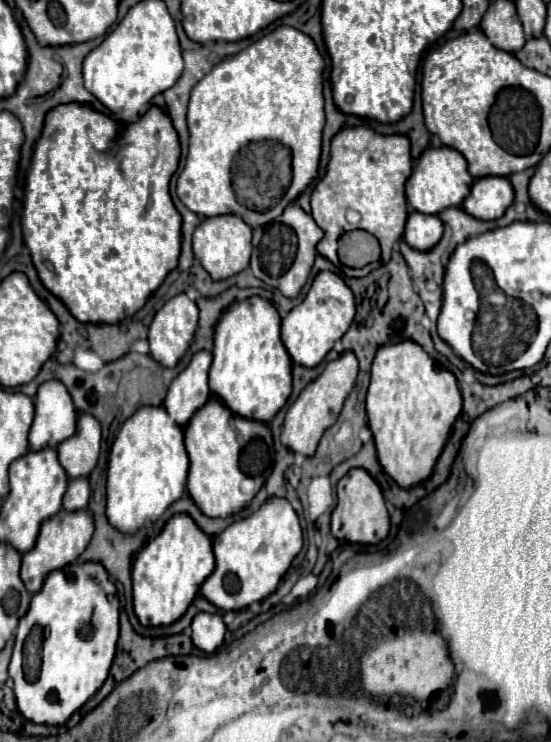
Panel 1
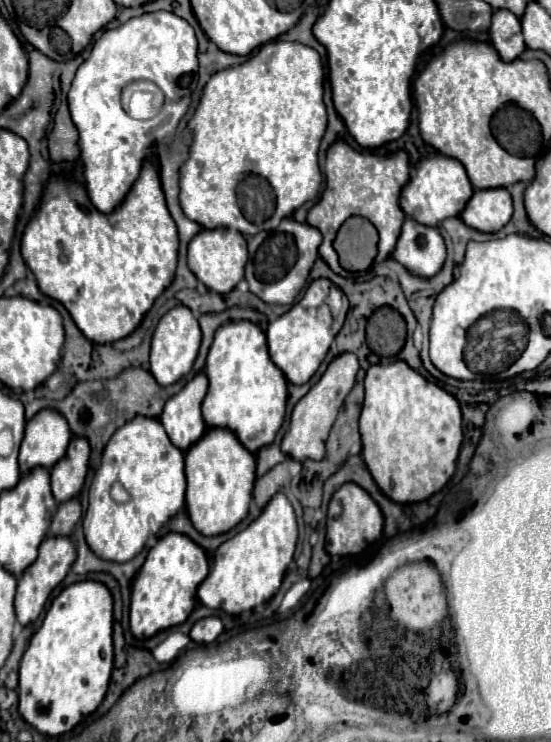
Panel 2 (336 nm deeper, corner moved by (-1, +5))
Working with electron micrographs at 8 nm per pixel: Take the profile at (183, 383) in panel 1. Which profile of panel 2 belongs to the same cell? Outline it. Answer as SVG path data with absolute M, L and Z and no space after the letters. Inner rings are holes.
M198 373L180 393L166 401L160 423L164 425L172 445L180 451L188 451L206 433L200 413L200 403L206 397L206 391L208 379L204 373Z

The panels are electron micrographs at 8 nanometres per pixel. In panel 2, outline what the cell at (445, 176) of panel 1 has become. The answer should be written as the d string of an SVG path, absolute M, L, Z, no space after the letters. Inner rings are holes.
M434 154L421 159L416 165L416 175L402 189L400 209L410 219L414 219L422 225L438 227L444 219L458 217L464 211L464 207L472 195L474 195L474 189L470 185L470 179L466 175L464 165L452 157Z

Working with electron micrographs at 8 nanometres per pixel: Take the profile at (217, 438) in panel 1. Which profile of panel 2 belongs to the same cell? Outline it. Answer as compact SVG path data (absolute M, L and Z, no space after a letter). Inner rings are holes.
M208 429L206 435L184 453L186 457L186 511L202 535L220 535L236 527L246 515L252 501L256 479L256 459L244 449L228 429Z

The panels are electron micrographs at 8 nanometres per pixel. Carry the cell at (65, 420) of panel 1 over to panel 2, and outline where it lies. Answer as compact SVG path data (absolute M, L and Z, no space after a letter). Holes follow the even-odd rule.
M40 411L34 415L34 419L26 423L18 455L22 475L28 475L34 467L54 467L54 463L66 453L70 437L70 427L66 427L62 415L54 415L54 411Z

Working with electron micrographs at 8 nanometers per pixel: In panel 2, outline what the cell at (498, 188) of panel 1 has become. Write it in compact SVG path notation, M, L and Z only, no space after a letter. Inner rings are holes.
M506 189L474 191L470 203L462 211L460 219L482 233L500 231L512 217L512 197Z

